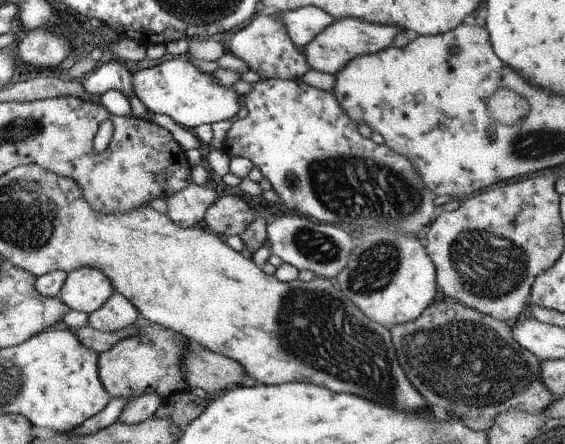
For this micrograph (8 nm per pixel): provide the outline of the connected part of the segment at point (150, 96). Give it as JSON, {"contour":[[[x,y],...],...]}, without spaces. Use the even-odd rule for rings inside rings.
{"contour":[[[184,55],[161,62],[159,66],[133,74],[135,94],[153,113],[167,114],[181,127],[192,130],[201,124],[220,120],[234,120],[239,107],[239,95],[233,86],[221,85],[220,74],[205,73],[194,66]]]}

